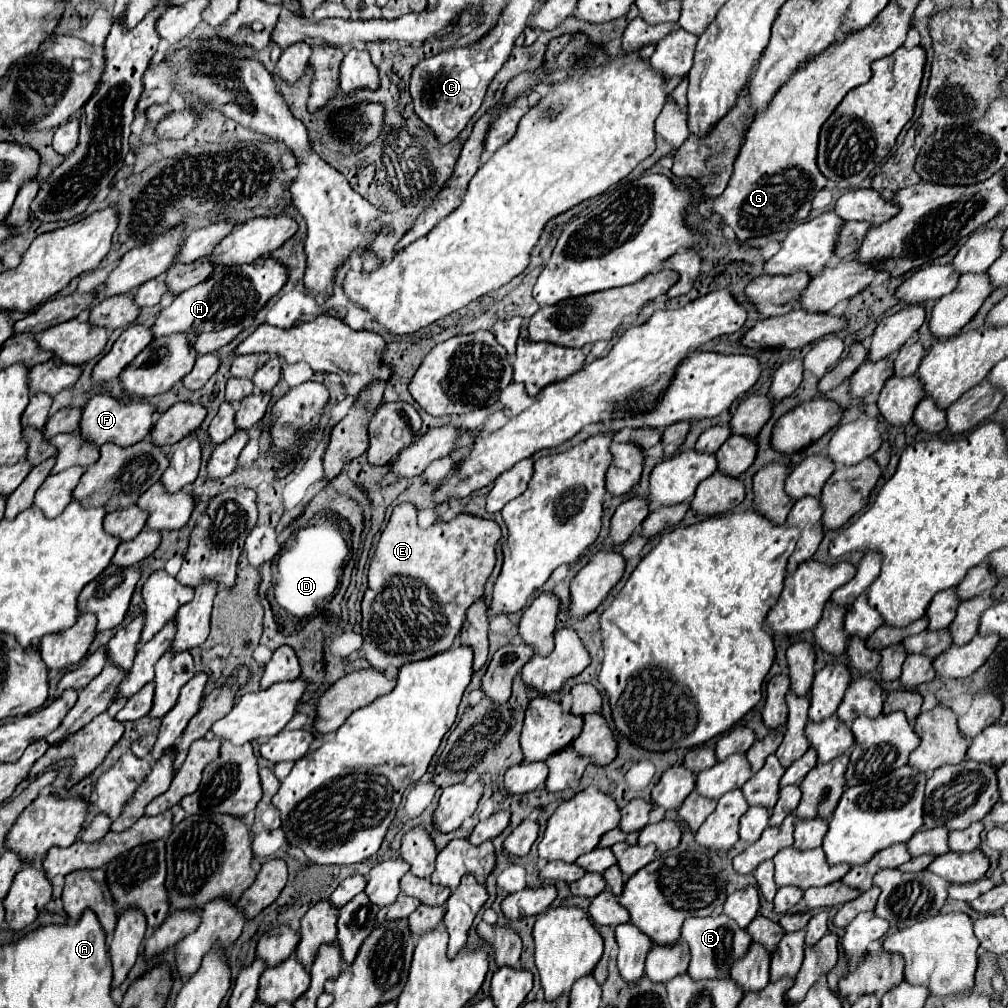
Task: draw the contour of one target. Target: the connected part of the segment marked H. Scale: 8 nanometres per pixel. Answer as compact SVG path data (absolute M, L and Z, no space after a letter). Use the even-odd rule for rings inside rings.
M269 256L259 258L255 264L223 268L201 284L179 294L169 308L161 310L151 326L151 332L155 338L177 332L195 332L195 336L199 336L203 332L215 332L227 326L243 324L245 320L251 320L285 286L287 276L287 268Z

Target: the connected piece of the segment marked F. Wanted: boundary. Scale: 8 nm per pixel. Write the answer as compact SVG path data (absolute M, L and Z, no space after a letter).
M97 394L85 404L81 420L79 420L77 434L85 442L91 442L97 448L105 442L113 442L117 446L133 446L149 434L149 430L153 426L153 422L151 422L153 412L155 412L155 406L149 404L149 402L139 402L139 400L119 402L119 400L115 400L107 394Z

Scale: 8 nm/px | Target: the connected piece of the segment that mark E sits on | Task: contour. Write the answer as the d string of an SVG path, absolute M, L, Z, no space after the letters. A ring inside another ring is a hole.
M403 502L393 508L391 520L383 530L377 550L371 558L367 574L369 588L361 604L363 612L361 634L365 638L363 654L375 670L383 672L389 666L399 668L407 662L429 658L433 654L447 650L455 642L455 636L461 630L469 606L483 596L485 582L495 568L497 562L495 544L499 542L499 538L501 538L501 528L497 522L479 518L469 512L461 512L449 522L437 520L429 528L419 528L415 504Z

